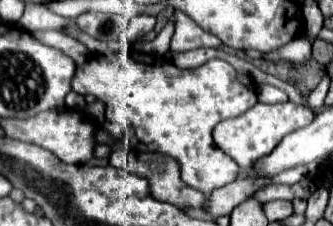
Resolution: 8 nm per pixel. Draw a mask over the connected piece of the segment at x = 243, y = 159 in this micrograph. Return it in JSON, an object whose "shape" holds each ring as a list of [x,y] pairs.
{"shape":[[[290,100],[280,102],[280,104],[256,104],[254,108],[250,108],[242,116],[220,122],[214,128],[214,142],[246,174],[246,172],[252,172],[256,160],[268,156],[286,134],[294,132],[300,126],[310,124],[312,120],[314,120],[314,114],[312,114],[312,110],[308,106],[300,106],[300,104],[294,104]]]}

